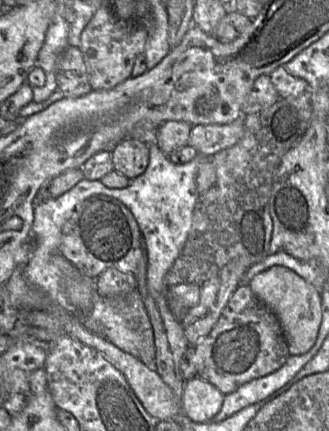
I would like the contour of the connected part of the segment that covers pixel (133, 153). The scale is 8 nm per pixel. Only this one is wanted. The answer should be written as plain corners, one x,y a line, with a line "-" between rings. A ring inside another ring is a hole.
126,138
112,149
111,156
114,170
132,181
142,175
149,164
149,145

